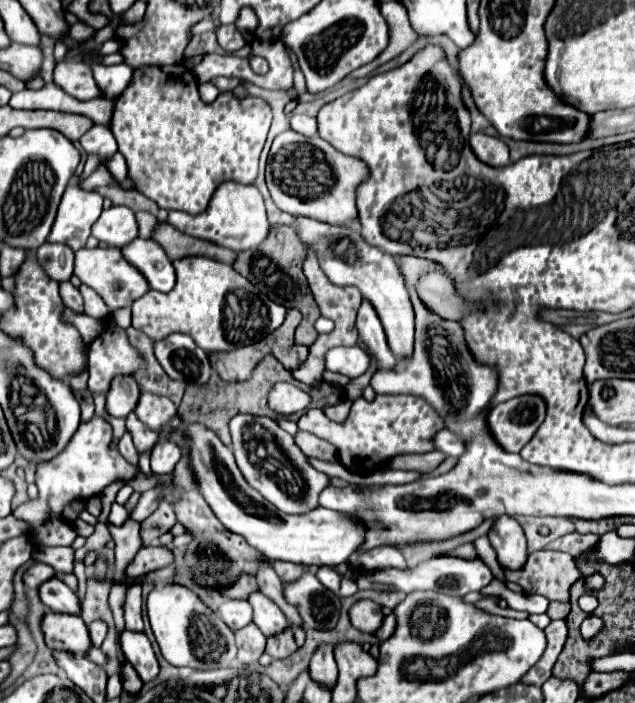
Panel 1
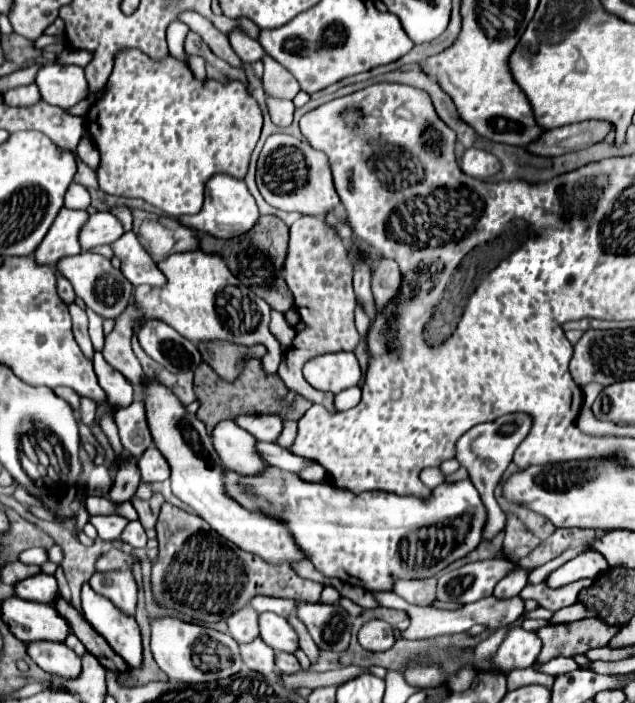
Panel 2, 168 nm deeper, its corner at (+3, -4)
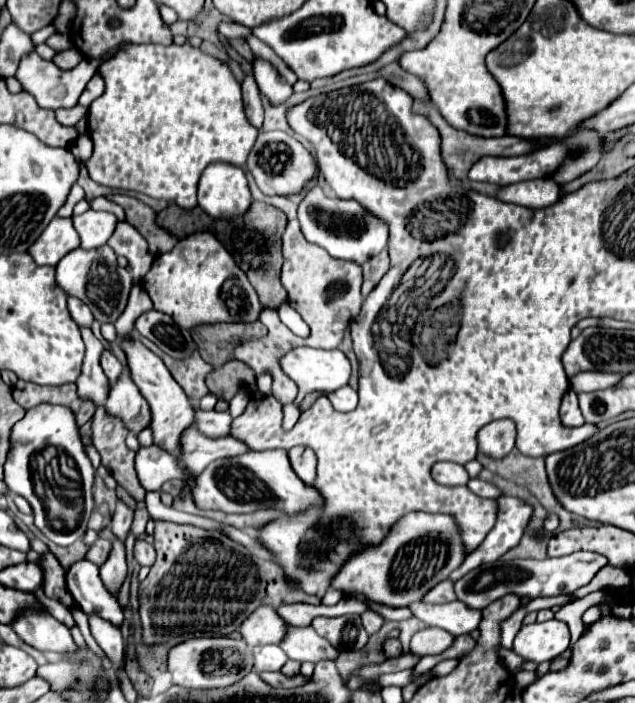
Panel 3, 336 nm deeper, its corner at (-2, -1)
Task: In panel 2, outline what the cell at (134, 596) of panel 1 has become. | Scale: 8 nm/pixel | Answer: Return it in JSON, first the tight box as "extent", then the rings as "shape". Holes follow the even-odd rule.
{"extent":[89,568,137,614],"shape":[[[119,568],[119,570],[95,572],[89,578],[89,584],[97,594],[109,598],[115,606],[125,610],[125,614],[135,614],[137,584],[133,580],[131,570]]]}

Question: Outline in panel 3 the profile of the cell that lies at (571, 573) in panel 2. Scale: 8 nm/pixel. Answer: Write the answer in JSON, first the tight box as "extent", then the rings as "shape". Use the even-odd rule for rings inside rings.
{"extent":[454,553,608,609],"shape":[[[572,553],[566,557],[558,559],[544,559],[544,561],[534,561],[534,559],[514,559],[514,561],[504,561],[498,559],[494,563],[482,565],[470,573],[466,573],[462,579],[454,583],[454,593],[460,601],[464,601],[468,607],[474,609],[484,609],[488,607],[494,599],[500,599],[506,593],[516,593],[520,597],[540,597],[540,595],[566,595],[576,591],[578,587],[590,583],[590,579],[602,569],[608,561],[598,555],[598,553]]]}

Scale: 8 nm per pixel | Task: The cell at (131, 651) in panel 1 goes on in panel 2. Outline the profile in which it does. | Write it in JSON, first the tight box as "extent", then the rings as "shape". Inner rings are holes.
{"extent":[81,584,141,666],"shape":[[[89,584],[81,588],[81,608],[85,620],[109,642],[109,646],[131,666],[141,666],[141,636],[133,616],[121,612],[109,598],[91,590]]]}

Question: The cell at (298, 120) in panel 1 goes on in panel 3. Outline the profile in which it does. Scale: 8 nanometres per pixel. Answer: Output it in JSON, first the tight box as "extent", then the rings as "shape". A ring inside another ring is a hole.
{"extent":[252,57,294,105],"shape":[[[256,57],[252,61],[252,65],[254,65],[256,83],[258,83],[262,95],[266,95],[272,105],[284,103],[294,93],[292,87],[286,81],[282,81],[282,77],[278,75],[278,71],[274,71],[274,67],[270,63],[264,63],[262,59]]]}

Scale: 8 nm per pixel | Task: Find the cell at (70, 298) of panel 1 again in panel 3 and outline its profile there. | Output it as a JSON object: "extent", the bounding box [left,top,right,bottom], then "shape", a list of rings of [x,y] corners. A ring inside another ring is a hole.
{"extent":[76,327,108,405],"shape":[[[90,327],[80,329],[84,345],[86,345],[86,357],[82,365],[82,375],[76,379],[78,395],[82,399],[90,399],[96,405],[104,405],[106,391],[108,391],[108,379],[100,367],[100,355],[104,351],[104,345],[100,339],[94,337]]]}

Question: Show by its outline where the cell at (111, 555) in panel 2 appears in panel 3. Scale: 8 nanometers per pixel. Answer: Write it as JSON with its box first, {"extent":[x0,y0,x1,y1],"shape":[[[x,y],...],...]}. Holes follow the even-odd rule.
{"extent":[86,539,112,567],"shape":[[[98,539],[98,541],[88,549],[86,559],[100,567],[100,565],[108,559],[108,555],[110,555],[110,547],[112,547],[112,545],[110,545],[110,541],[106,541],[106,539]]]}

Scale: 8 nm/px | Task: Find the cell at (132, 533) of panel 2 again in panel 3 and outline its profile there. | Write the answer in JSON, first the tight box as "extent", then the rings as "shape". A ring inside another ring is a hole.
{"extent":[134,539,156,565],"shape":[[[136,539],[136,543],[134,543],[134,557],[138,559],[140,565],[152,565],[156,553],[154,553],[154,547],[148,541]]]}

